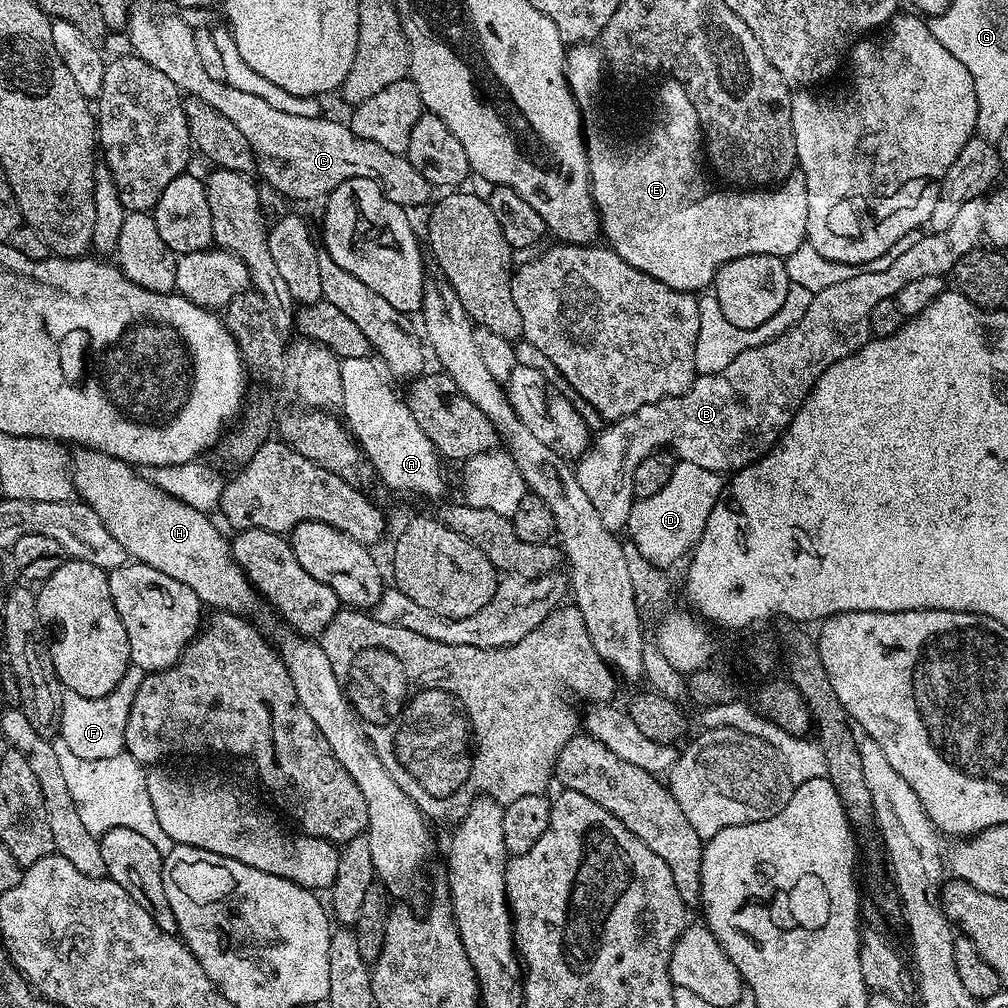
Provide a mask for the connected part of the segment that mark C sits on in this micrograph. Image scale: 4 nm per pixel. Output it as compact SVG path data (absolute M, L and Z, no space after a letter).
M136 2L128 14L127 32L132 43L131 51L142 58L142 62L150 62L154 70L162 70L162 74L166 74L166 78L170 78L185 97L193 96L214 106L218 114L230 118L230 122L238 126L238 131L245 136L246 142L250 142L257 157L272 163L261 163L258 168L259 175L264 175L270 187L296 200L308 200L311 196L327 197L350 178L370 178L380 184L390 202L402 204L405 209L412 210L415 204L433 199L433 185L414 170L407 155L386 150L386 146L378 146L378 142L370 142L370 138L358 138L347 123L324 120L323 115L286 114L274 110L270 102L262 102L262 98L254 94L234 90L234 86L224 80L210 78L206 66L202 66L202 58L198 58L197 33L192 32L186 21L176 16L156 16L152 20L151 6Z

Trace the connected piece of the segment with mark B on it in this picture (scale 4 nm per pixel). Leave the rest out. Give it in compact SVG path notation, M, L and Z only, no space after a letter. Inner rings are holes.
M984 200L966 202L966 206L962 206L958 218L950 227L927 235L917 244L910 245L893 262L892 268L884 268L881 272L860 270L857 271L860 272L857 276L848 276L837 284L826 285L821 292L817 291L801 320L783 335L767 344L745 349L718 373L697 375L691 388L680 396L667 396L665 400L642 406L642 410L638 410L632 416L623 416L608 426L597 440L595 437L594 450L589 451L580 460L584 468L592 468L592 476L596 476L596 480L588 480L588 484L582 487L582 490L586 490L590 502L594 502L594 510L598 510L600 516L608 516L612 524L619 524L623 529L628 518L629 507L634 500L632 495L634 470L638 470L638 466L647 456L661 450L671 449L673 453L686 458L687 463L721 474L741 472L743 468L749 468L751 464L768 455L779 444L780 437L788 431L788 427L800 413L800 407L805 400L812 395L818 378L822 378L822 374L839 360L852 356L868 343L873 335L871 315L874 306L895 297L904 286L917 281L918 278L944 276L951 273L956 263L967 252L973 252L978 247L984 236Z

